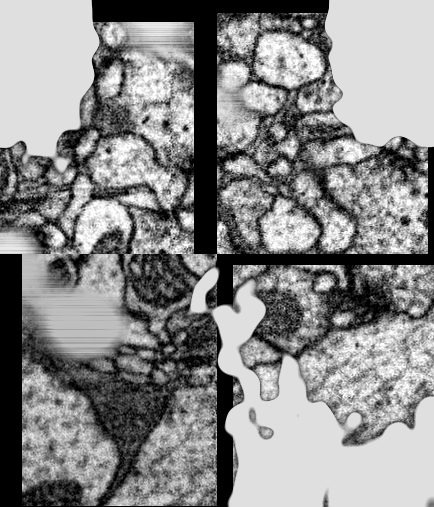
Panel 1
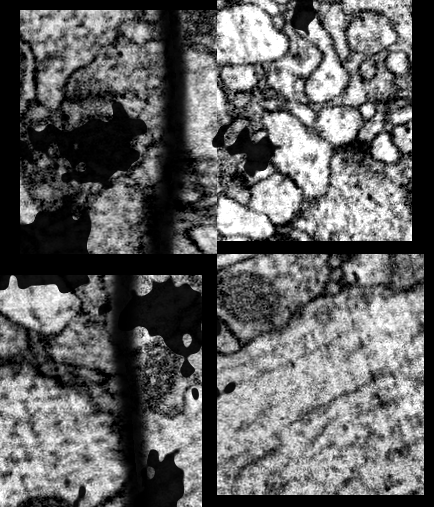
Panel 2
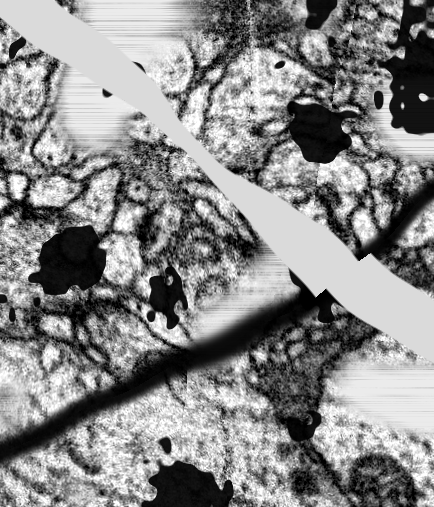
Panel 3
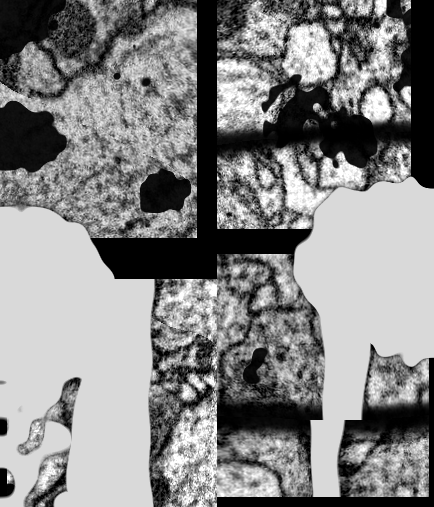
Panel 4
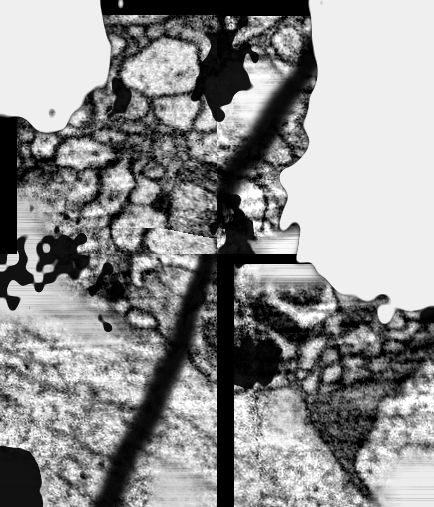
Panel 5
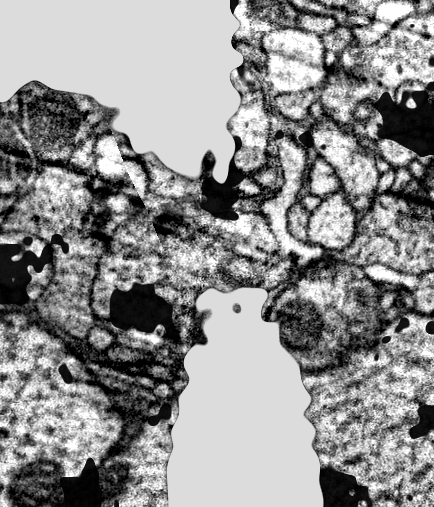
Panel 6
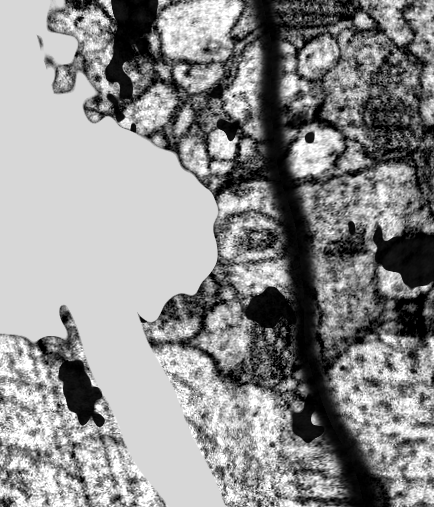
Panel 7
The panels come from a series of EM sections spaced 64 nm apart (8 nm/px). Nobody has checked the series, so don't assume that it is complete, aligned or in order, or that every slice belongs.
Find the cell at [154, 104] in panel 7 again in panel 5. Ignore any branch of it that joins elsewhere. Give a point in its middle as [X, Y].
[115, 179]

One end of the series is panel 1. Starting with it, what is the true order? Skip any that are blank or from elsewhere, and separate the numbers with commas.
1, 5, 3, 2, 4, 6, 7

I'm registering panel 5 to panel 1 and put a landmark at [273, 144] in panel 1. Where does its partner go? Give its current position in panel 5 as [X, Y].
[166, 148]

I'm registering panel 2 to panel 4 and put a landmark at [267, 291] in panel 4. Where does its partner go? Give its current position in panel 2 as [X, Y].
[121, 23]

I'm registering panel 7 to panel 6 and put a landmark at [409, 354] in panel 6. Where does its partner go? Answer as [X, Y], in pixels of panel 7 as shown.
[14, 354]

